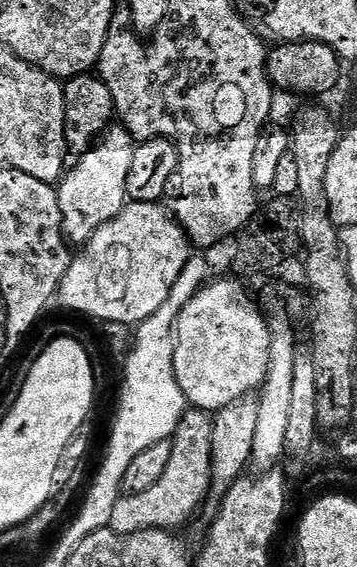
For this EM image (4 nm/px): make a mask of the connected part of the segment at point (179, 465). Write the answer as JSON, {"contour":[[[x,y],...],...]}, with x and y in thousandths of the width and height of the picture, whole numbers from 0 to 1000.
{"contour":[[[560,723],[521,725],[518,734],[501,744],[496,757],[485,760],[479,790],[479,815],[468,815],[468,829],[445,836],[445,850],[423,857],[409,868],[378,868],[342,873],[322,885],[322,899],[311,899],[305,928],[314,938],[333,942],[378,942],[426,931],[459,931],[465,935],[507,935],[518,922],[552,903],[552,894],[574,882],[574,873],[588,873],[597,850],[597,801],[591,797],[591,765],[597,764],[597,741],[588,728]]]}

